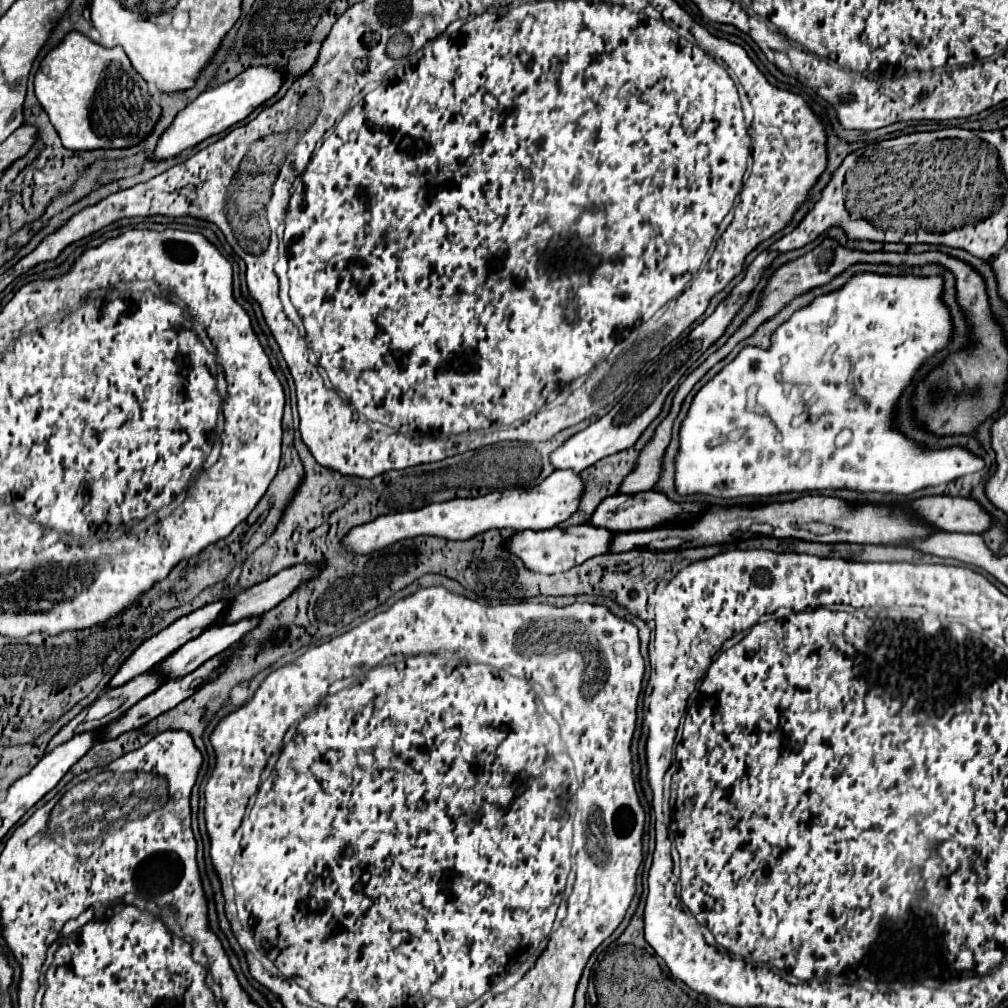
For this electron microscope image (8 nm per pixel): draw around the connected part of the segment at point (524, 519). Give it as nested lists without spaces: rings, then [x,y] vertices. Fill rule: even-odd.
[[[569,469],[555,471],[541,485],[531,489],[509,489],[493,495],[483,495],[477,499],[453,499],[449,503],[431,503],[415,511],[399,511],[399,513],[377,517],[371,523],[351,529],[343,537],[343,547],[351,549],[353,553],[369,555],[401,539],[419,537],[419,535],[435,535],[435,537],[457,541],[457,539],[471,539],[477,533],[483,533],[489,529],[503,529],[503,527],[511,527],[517,531],[551,529],[567,521],[579,509],[579,501],[583,493],[585,493],[585,481],[581,475]]]

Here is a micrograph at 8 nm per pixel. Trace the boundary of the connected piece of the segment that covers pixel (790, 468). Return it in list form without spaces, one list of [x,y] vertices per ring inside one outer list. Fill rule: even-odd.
[[[859,275],[839,291],[821,295],[809,307],[797,311],[773,333],[767,351],[759,347],[741,349],[735,361],[695,395],[689,415],[681,425],[681,449],[675,471],[677,493],[703,493],[733,499],[769,497],[787,491],[813,491],[825,487],[869,487],[869,491],[909,495],[917,489],[943,485],[967,473],[981,471],[983,459],[977,459],[967,449],[951,447],[943,451],[921,451],[911,439],[895,431],[893,423],[895,397],[899,397],[911,383],[925,359],[947,347],[951,341],[951,319],[941,301],[941,287],[941,277]],[[861,375],[865,375],[866,386],[861,385],[863,379],[857,379]],[[849,381],[855,385],[854,391],[849,387]],[[753,387],[755,395],[749,397],[749,389]],[[841,429],[851,429],[853,439],[845,447],[835,447],[835,437]]]

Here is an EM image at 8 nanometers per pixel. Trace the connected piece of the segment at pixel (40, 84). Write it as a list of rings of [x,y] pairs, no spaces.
[[[73,31],[43,61],[35,75],[35,95],[47,111],[65,149],[127,149],[143,141],[161,119],[161,107],[121,47],[105,49]]]

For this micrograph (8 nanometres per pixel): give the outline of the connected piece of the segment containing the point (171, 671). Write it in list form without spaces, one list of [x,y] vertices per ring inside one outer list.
[[[255,615],[255,617],[245,617],[237,623],[211,627],[197,639],[185,643],[185,647],[181,647],[181,651],[175,651],[173,655],[169,655],[167,661],[161,661],[155,667],[155,671],[159,675],[169,675],[169,679],[183,677],[187,673],[195,671],[207,659],[211,659],[211,657],[223,653],[225,649],[229,649],[231,645],[235,645],[245,633],[249,633],[251,629],[255,629],[259,625],[259,619],[261,617]]]

